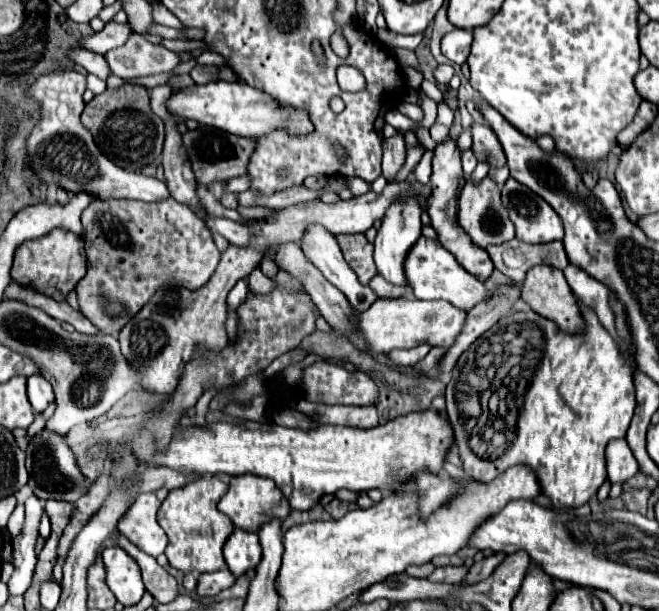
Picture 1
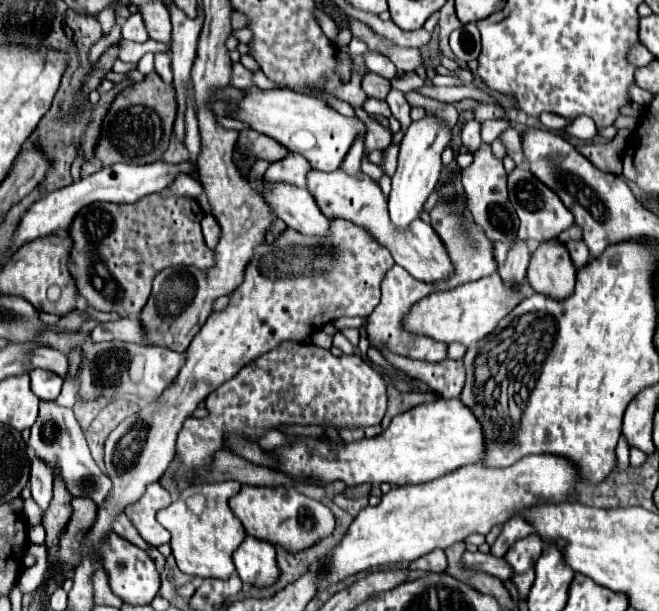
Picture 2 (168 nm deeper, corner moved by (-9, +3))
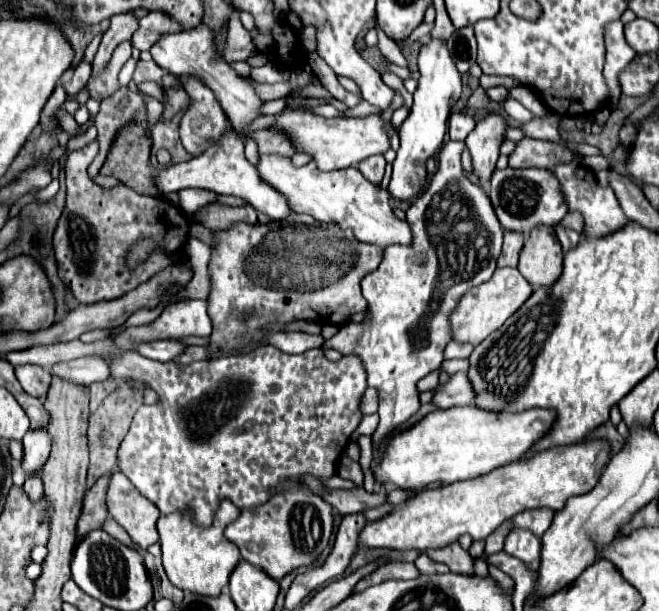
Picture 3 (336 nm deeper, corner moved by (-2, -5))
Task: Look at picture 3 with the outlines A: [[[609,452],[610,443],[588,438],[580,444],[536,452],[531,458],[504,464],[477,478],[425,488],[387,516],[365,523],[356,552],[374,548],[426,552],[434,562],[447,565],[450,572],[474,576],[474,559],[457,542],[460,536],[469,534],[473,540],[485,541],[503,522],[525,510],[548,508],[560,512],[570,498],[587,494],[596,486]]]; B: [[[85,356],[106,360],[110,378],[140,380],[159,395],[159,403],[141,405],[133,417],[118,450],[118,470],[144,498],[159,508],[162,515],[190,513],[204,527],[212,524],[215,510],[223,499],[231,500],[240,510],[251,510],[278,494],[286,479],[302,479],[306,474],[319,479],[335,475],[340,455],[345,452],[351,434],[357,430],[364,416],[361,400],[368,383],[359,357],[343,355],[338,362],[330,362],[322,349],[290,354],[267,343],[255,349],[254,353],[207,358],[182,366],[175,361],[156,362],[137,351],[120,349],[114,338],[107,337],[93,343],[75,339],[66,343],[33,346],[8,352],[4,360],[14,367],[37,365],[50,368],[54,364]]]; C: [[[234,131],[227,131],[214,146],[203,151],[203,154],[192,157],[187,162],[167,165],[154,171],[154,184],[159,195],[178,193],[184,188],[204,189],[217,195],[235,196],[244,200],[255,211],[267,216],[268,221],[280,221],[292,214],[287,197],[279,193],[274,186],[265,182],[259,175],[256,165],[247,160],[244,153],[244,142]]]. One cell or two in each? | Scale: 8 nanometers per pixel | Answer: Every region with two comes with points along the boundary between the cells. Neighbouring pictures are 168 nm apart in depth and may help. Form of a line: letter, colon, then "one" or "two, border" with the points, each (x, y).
A: two, border (456, 542), (440, 547), (425, 551)
B: one
C: one

